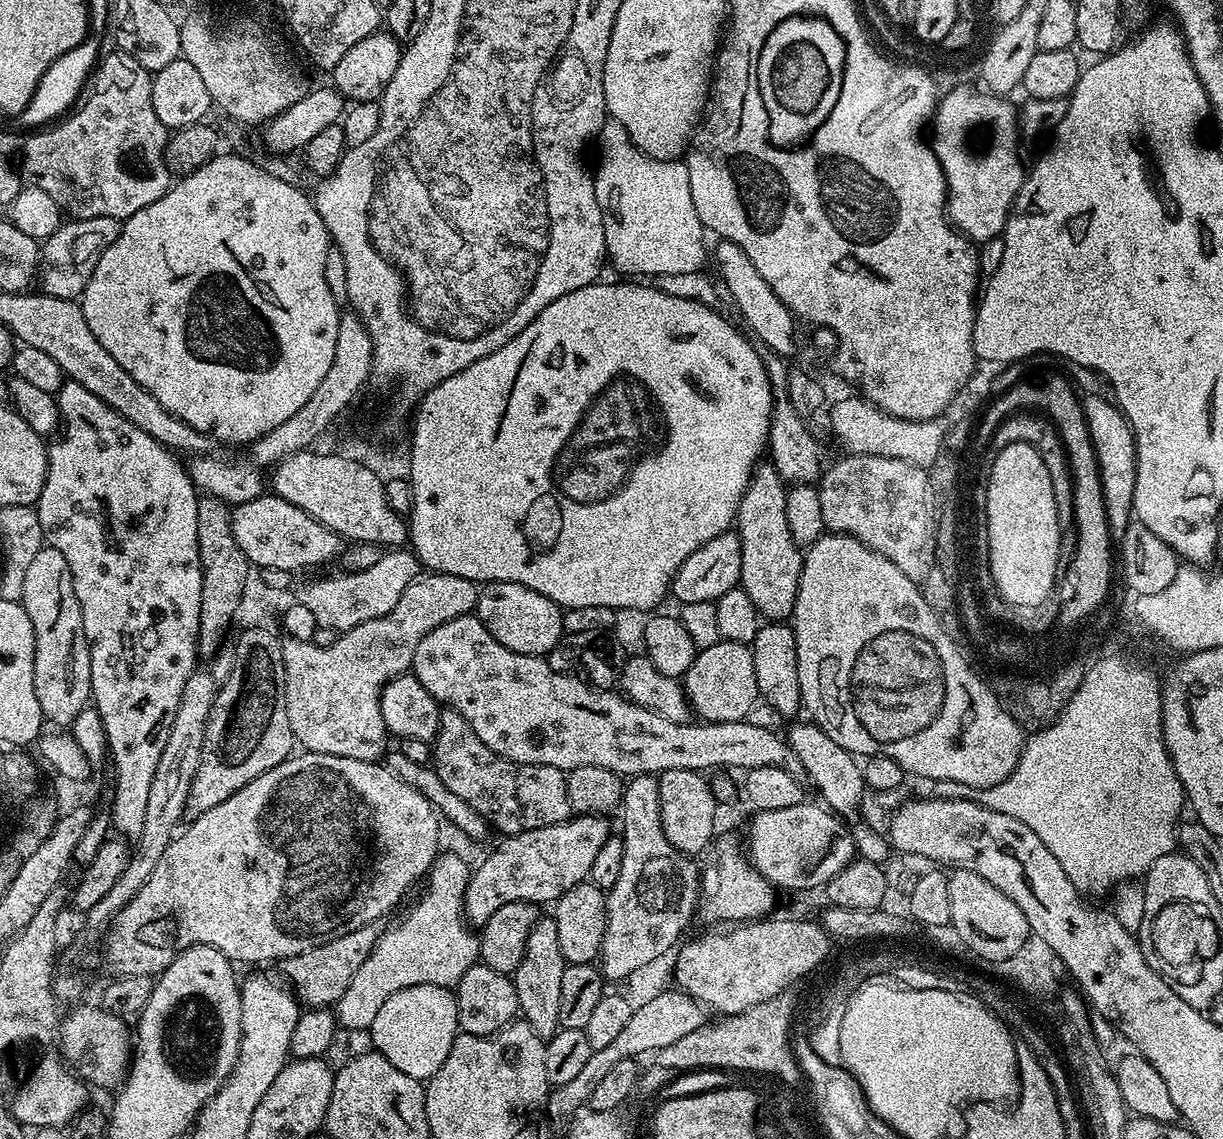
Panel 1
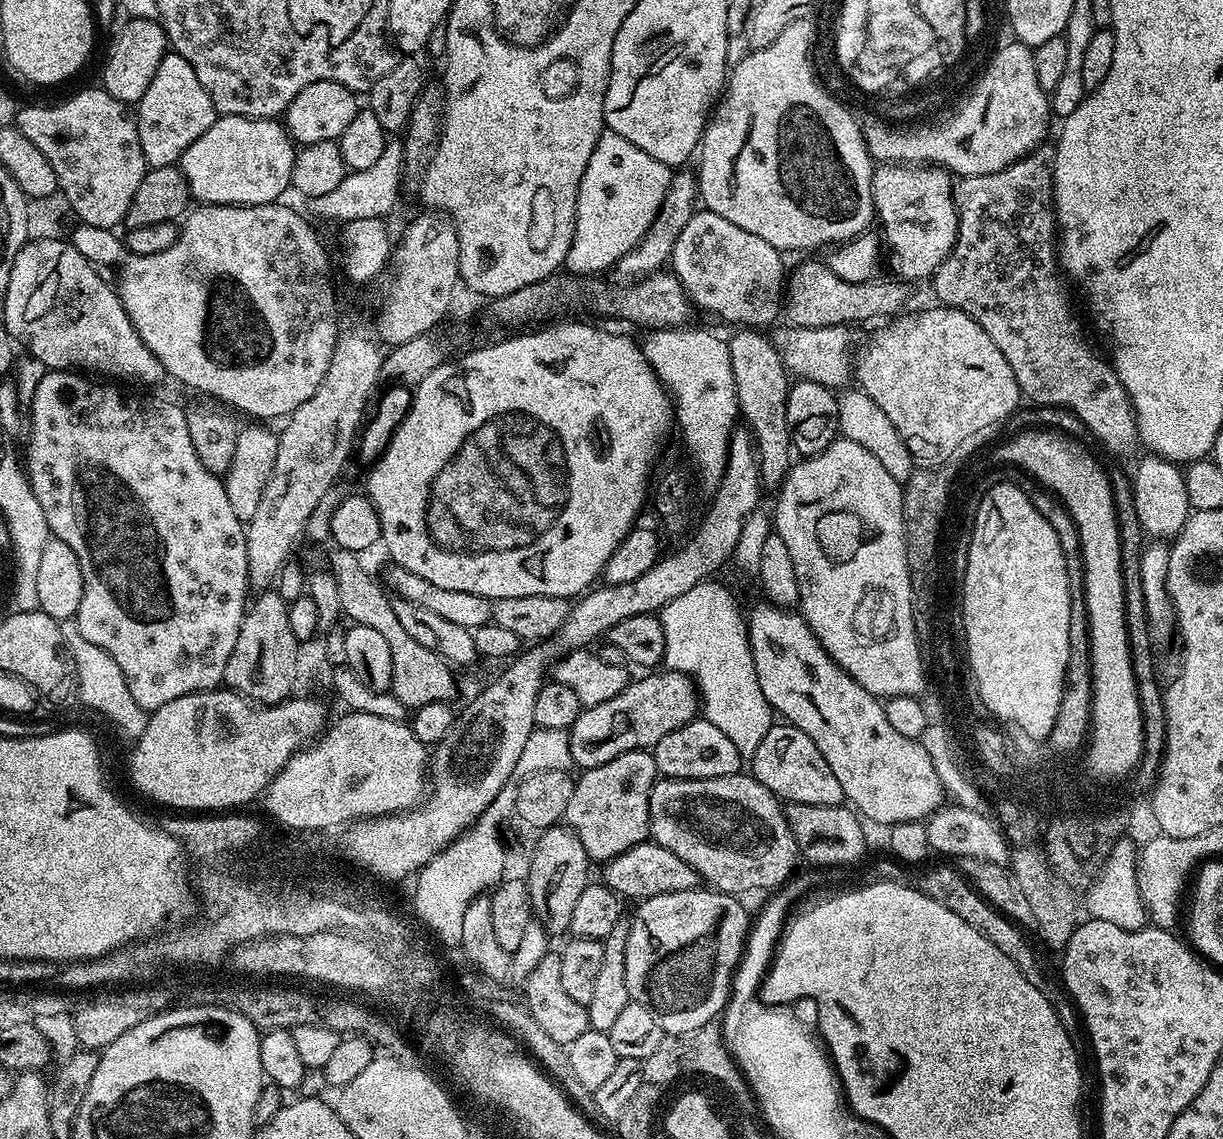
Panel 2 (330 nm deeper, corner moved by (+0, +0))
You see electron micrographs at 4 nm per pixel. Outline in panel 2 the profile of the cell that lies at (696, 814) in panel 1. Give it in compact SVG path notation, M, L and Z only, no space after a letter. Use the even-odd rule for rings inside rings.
M703 718L692 720L678 730L670 730L662 742L658 742L651 749L653 758L656 759L656 770L661 777L669 780L705 780L706 778L722 778L734 776L741 771L742 757L734 747L734 742Z

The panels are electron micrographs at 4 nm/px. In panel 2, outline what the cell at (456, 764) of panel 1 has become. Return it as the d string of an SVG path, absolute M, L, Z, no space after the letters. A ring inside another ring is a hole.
M336 548L333 551L332 565L330 571L332 577L338 582L338 594L342 598L342 613L345 617L349 616L352 624L361 624L362 626L374 626L374 630L378 630L378 634L382 634L382 638L386 638L386 646L390 650L390 666L392 667L392 695L398 698L398 702L404 704L405 709L415 710L422 706L430 706L430 702L451 701L452 695L456 692L456 680L452 677L453 669L448 661L443 660L434 650L426 650L426 646L422 646L422 642L417 642L409 632L403 628L402 622L394 614L394 606L392 605L393 597L364 569L364 564L359 555L354 552L347 552L344 548Z

